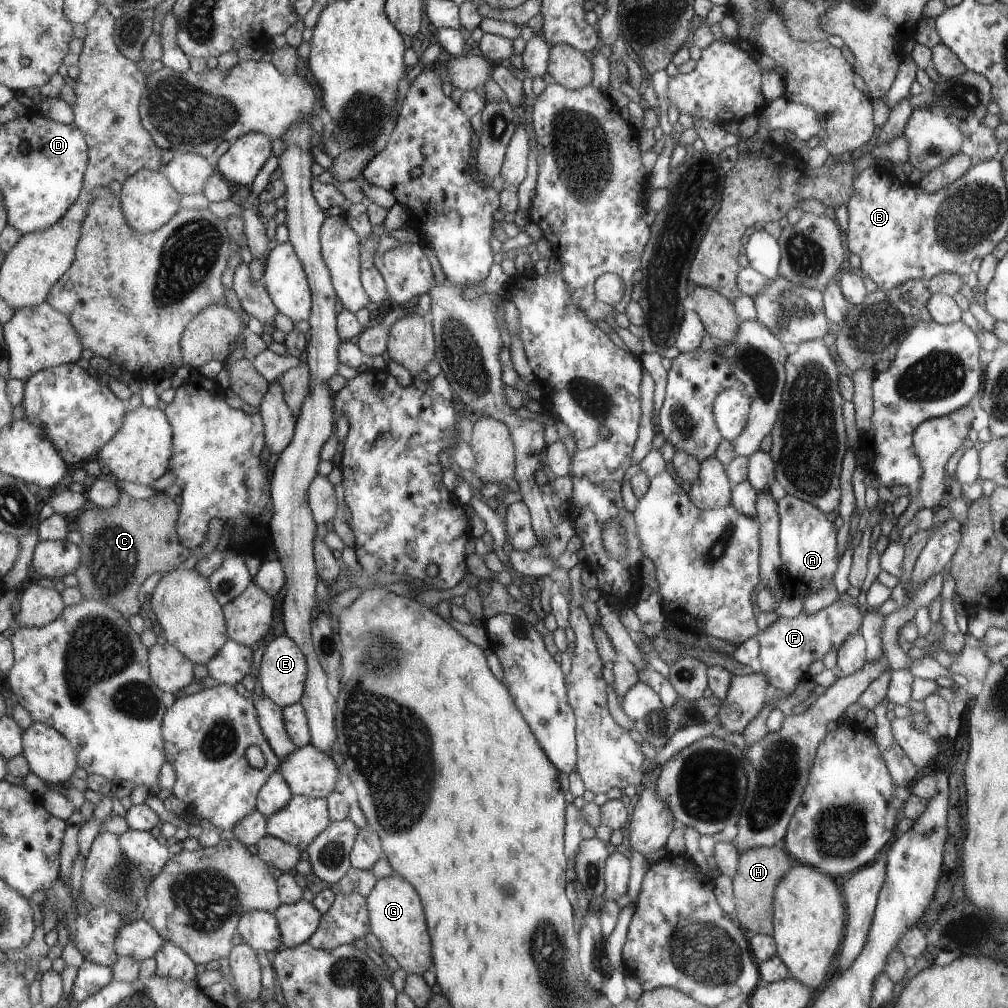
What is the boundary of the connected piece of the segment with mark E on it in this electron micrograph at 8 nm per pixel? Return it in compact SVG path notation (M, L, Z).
M289 635L270 637L262 656L259 677L264 694L279 706L287 708L301 702L306 693L307 679L308 662L306 661L306 654L301 650L298 642L295 642L295 639Z

